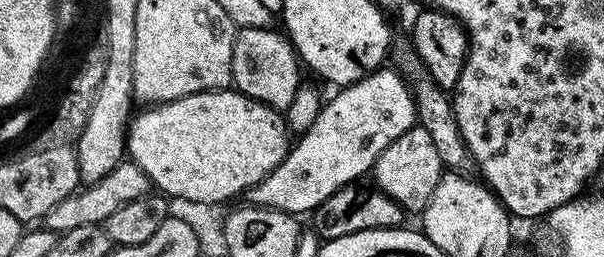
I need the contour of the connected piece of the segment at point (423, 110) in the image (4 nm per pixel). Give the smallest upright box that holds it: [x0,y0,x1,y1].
[388,36,476,175]

